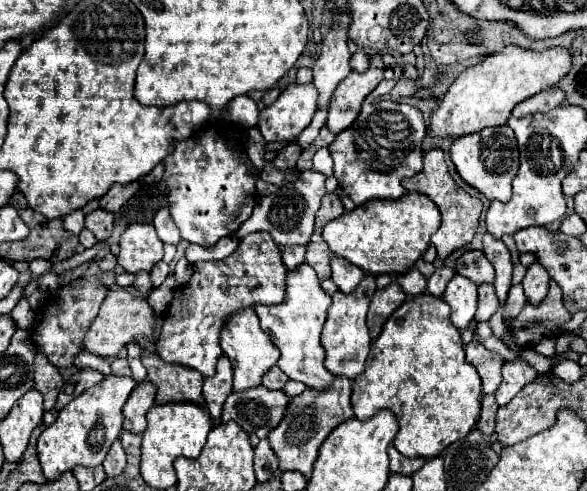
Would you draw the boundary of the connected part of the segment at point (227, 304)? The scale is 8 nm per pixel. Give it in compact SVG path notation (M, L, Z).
M253 232L241 238L239 248L219 262L195 262L193 276L187 286L179 288L179 298L173 302L163 318L163 330L157 340L157 352L165 362L183 364L199 370L203 376L213 376L219 356L219 336L223 324L243 308L255 304L281 304L285 300L287 268L283 264L281 248L269 232Z

